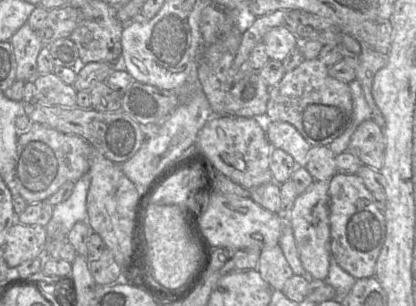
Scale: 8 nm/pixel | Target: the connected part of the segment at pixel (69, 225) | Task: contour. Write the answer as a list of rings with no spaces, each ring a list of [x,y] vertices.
[[[85,173],[75,182],[71,196],[53,208],[53,215],[45,226],[49,238],[57,234],[68,235],[77,222],[87,221],[87,193],[91,184],[90,174]]]

